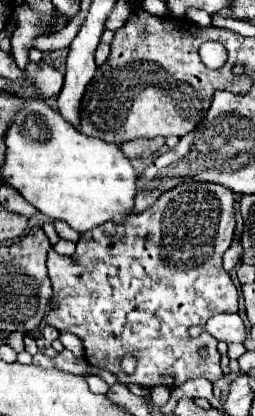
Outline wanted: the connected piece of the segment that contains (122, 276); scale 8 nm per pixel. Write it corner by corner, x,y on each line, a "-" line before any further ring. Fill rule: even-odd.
183,182
183,184
175,186
175,190
163,192
155,200
155,204
151,208
147,208
145,212
131,214
129,218
125,218
125,222
121,226
103,224
103,226
97,226
95,230
87,230
87,234
81,234
81,238
77,242
77,250
75,250
73,256
61,256
51,248
49,254
47,254
47,270
49,270
49,280
51,280
51,286
53,286
51,304
57,304
57,306
53,306
49,310
49,314
45,316
45,322
55,326
59,332
71,332
71,334
79,336
81,342
83,342
85,360
91,366
97,366
97,368
103,368
103,370
109,370
109,372
117,374
117,380
121,384
139,384
139,386
145,386
145,388
155,388
155,386
171,386
173,388
173,386
181,386
189,378
207,378
209,382
215,382
215,380
223,378
223,370
221,370
221,364
219,364
221,354
217,350
217,340
207,332
201,332
199,336
191,336
189,328
191,326
205,326
205,322
213,314
237,312
237,288
233,286
229,274
221,266
221,256
231,246
233,236
235,236
235,224
237,224
235,202
237,202
235,192
227,190
225,186
209,184
209,182
-
201,348
207,350
205,356
197,354
197,350
201,350
-
123,354
133,354
137,358
137,370
135,370
133,376
125,376
121,372
119,360
121,360

